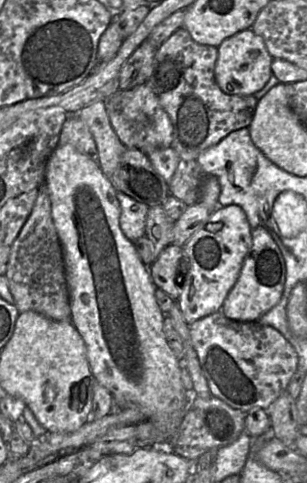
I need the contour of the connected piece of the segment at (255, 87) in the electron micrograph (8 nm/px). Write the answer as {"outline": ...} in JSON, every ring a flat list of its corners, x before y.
{"outline":[[252,28,242,30,221,42,215,65,215,81,227,95,253,95,264,88,272,71,273,57,268,52,264,40]]}

